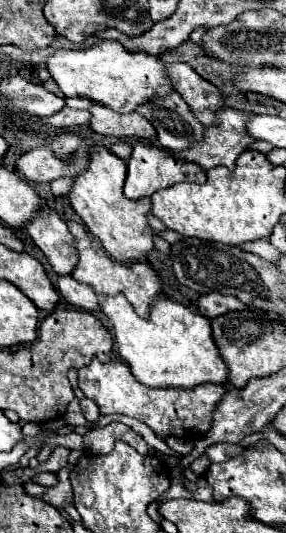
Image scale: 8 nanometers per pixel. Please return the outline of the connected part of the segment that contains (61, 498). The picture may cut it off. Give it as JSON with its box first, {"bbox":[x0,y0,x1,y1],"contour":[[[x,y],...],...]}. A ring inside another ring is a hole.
{"bbox":[23,467,73,509],"contour":[[[67,467],[59,471],[59,483],[55,487],[43,487],[39,483],[29,481],[29,483],[23,485],[23,489],[25,489],[27,495],[39,497],[39,499],[43,499],[45,503],[51,503],[57,509],[63,509],[65,503],[73,501],[73,489],[71,489],[71,483],[69,483],[69,469]]]}

